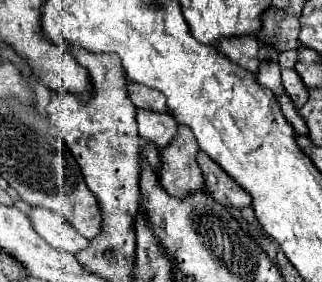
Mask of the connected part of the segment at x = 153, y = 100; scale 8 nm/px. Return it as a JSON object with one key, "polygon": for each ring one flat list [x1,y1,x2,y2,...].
{"polygon":[[130,81,130,83,128,83,128,97,132,99,132,103,134,103,136,107,150,109,150,111,168,111,162,93,158,93,158,91,152,89,152,87,138,85,138,83,132,83,132,81]]}

